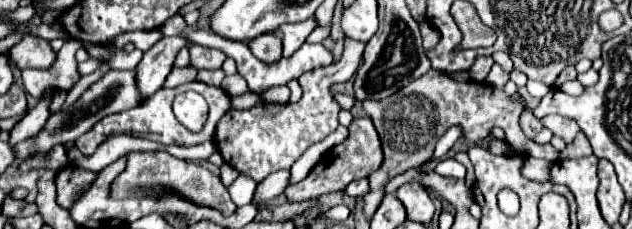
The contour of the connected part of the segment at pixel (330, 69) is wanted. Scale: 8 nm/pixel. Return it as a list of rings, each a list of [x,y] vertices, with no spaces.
[[[346,39],[342,59],[338,63],[306,71],[298,79],[302,87],[302,99],[296,103],[274,105],[258,101],[250,109],[236,109],[230,105],[230,109],[218,121],[214,133],[214,143],[224,161],[232,165],[240,175],[252,177],[256,183],[264,181],[274,171],[290,169],[292,163],[300,159],[310,145],[322,141],[338,127],[338,113],[342,107],[330,95],[330,85],[344,83],[356,73],[364,49],[364,41]]]

